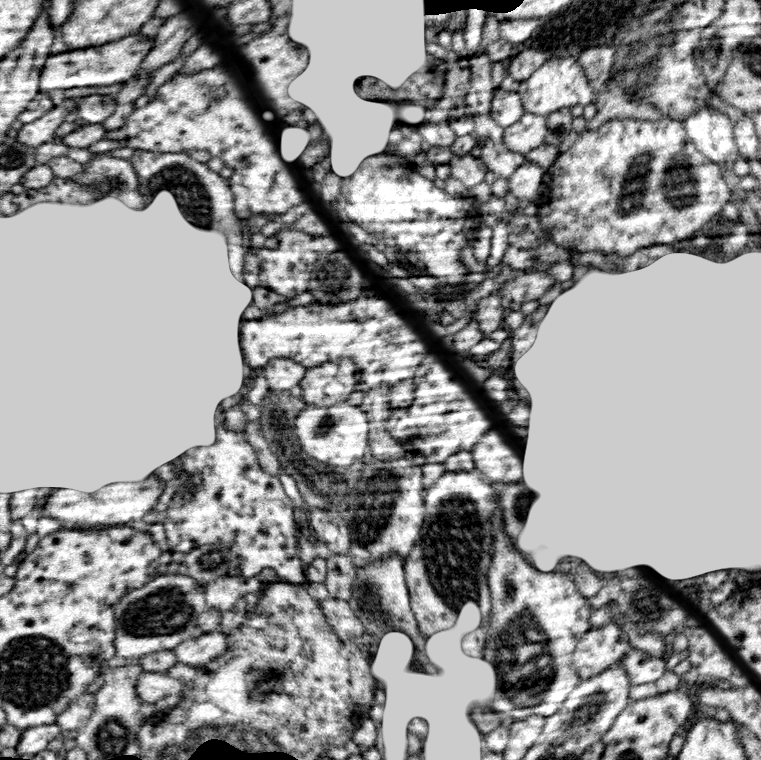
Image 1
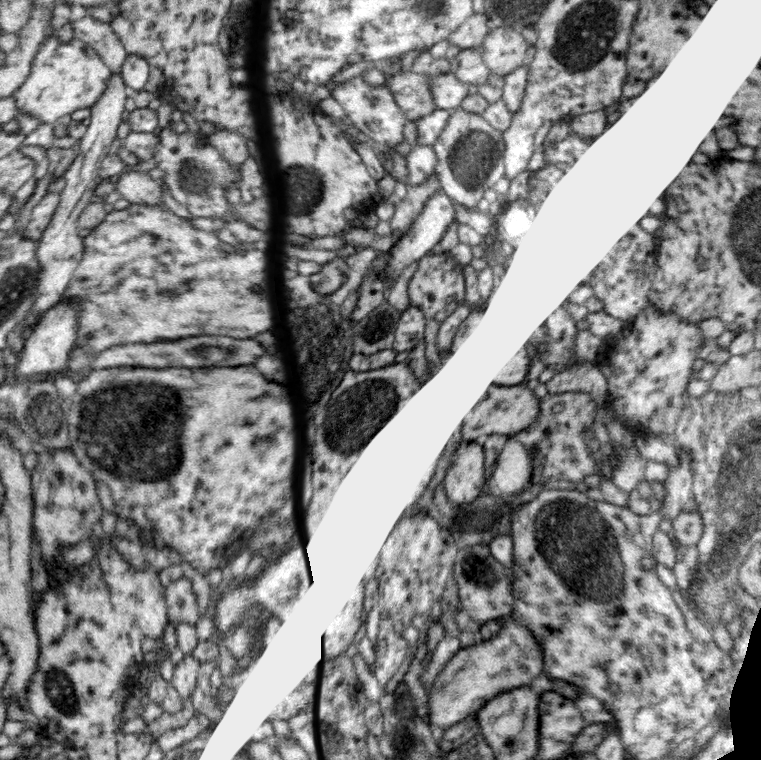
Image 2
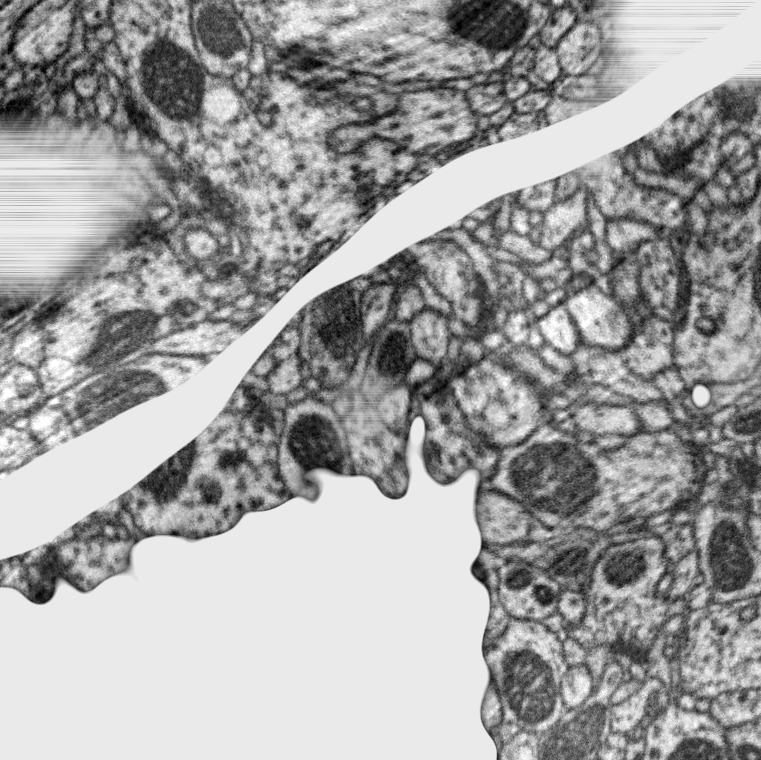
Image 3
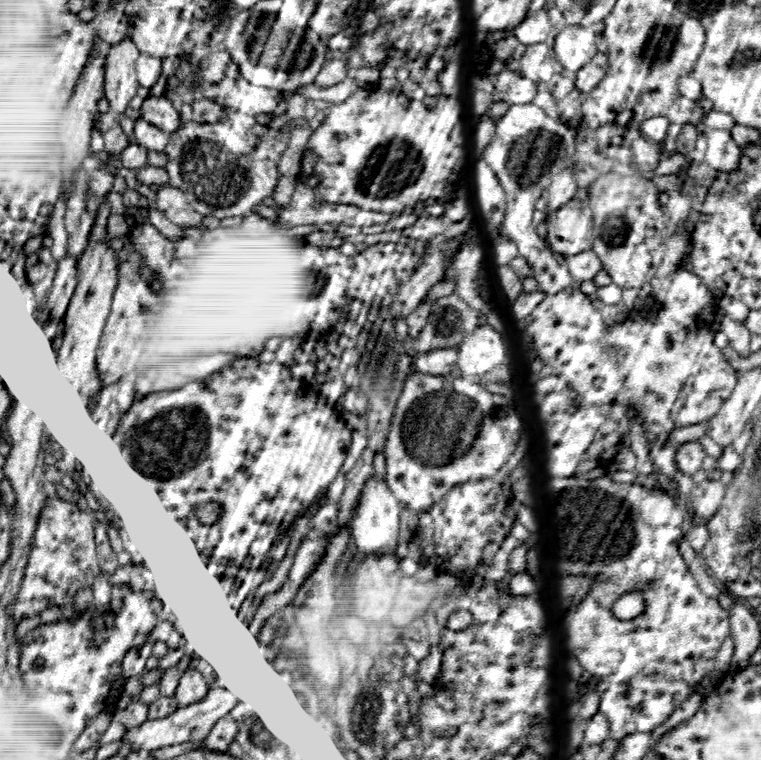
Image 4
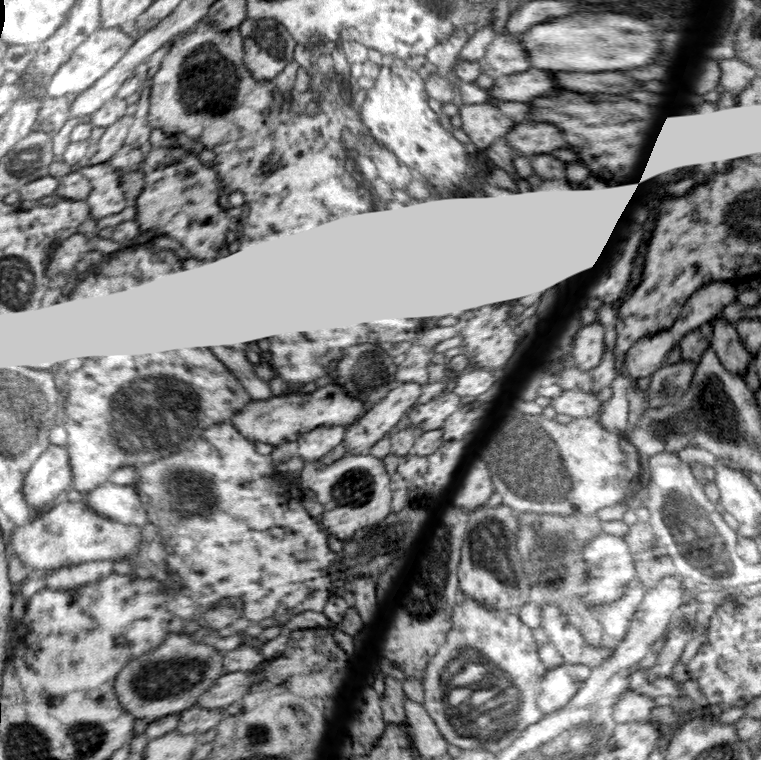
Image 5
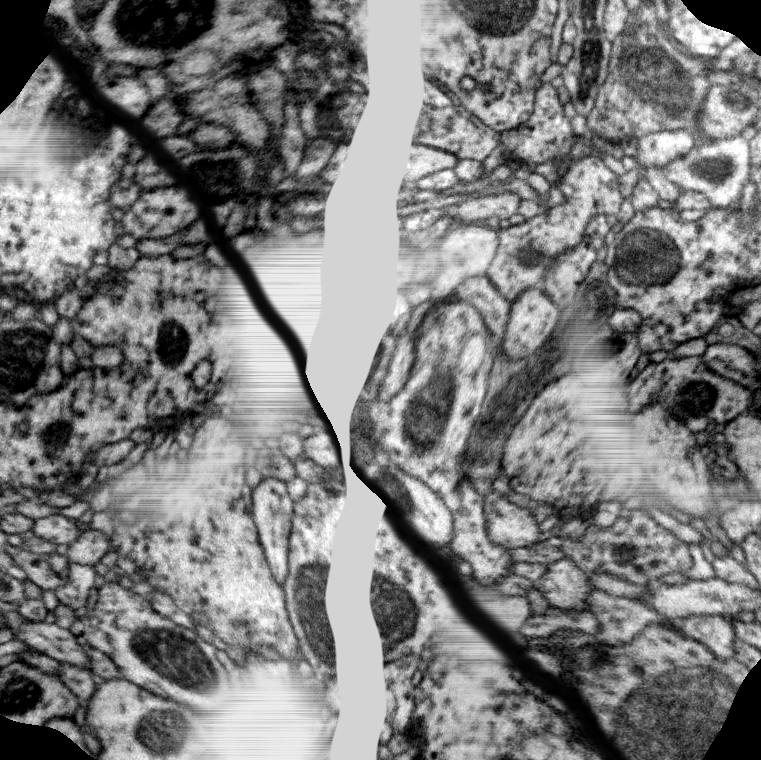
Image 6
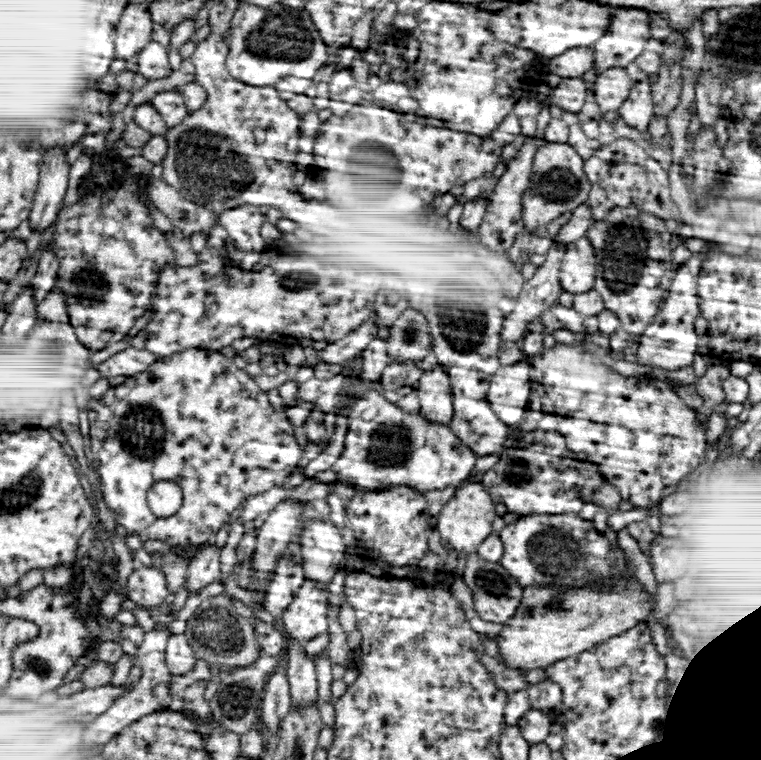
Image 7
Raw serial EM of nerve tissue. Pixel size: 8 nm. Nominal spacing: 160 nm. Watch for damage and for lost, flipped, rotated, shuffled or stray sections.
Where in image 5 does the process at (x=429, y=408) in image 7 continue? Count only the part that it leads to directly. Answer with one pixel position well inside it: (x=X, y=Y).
(x=474, y=384)

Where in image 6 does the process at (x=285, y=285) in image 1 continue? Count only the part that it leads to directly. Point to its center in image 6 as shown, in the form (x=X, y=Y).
(x=157, y=312)

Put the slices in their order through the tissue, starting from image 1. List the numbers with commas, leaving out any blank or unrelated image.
1, 5, 3, 6, 2, 4, 7

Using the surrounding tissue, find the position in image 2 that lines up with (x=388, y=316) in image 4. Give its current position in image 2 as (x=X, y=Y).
(x=330, y=321)

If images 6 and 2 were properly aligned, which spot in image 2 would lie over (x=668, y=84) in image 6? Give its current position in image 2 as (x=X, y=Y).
(x=753, y=490)

